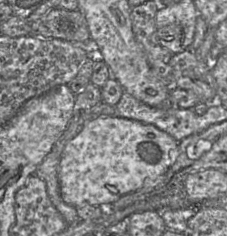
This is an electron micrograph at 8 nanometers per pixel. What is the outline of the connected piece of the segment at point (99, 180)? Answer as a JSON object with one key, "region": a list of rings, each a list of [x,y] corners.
{"region":[[[99,116],[88,121],[64,147],[58,166],[61,197],[75,208],[112,204],[121,196],[142,188],[147,180],[159,180],[177,157],[178,141],[151,124],[119,116]]]}

